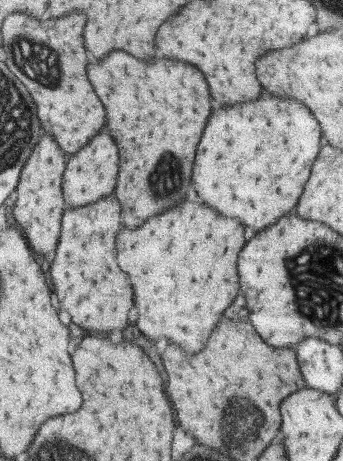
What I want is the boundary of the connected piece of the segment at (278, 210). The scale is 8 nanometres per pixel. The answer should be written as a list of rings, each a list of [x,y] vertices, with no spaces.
[[[264,96],[264,98],[258,98],[256,102],[246,102],[246,104],[238,104],[238,106],[228,106],[228,108],[220,108],[216,110],[210,120],[208,120],[208,126],[204,128],[204,136],[202,136],[202,142],[198,144],[198,154],[196,154],[196,166],[194,166],[194,174],[192,174],[192,180],[194,180],[194,188],[198,192],[198,196],[202,198],[202,202],[206,206],[210,206],[216,214],[220,216],[232,216],[236,218],[240,224],[244,224],[246,228],[250,228],[252,232],[260,232],[262,228],[266,226],[272,226],[276,224],[282,216],[286,216],[298,202],[300,194],[302,194],[302,188],[310,176],[310,168],[316,160],[320,152],[320,126],[318,122],[314,120],[314,116],[310,114],[310,110],[306,106],[302,106],[300,102],[294,102],[294,100],[282,100],[282,98],[274,98],[274,96]]]

